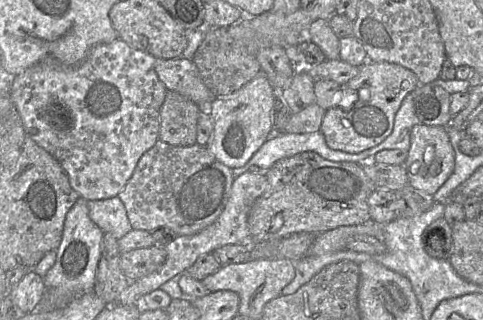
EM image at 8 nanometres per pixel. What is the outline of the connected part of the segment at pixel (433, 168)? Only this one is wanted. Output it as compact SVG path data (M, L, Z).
M414 125L410 133L410 148L402 164L407 172L408 184L418 191L433 195L452 174L455 153L450 142L448 127Z

